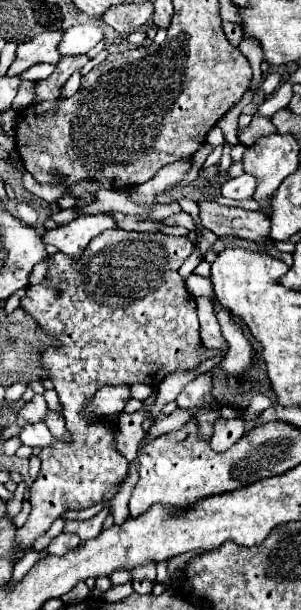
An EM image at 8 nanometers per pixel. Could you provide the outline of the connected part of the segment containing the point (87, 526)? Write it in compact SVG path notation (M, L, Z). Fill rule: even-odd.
M118 482L118 484L112 488L112 492L108 490L108 492L104 494L104 500L102 500L104 508L102 508L94 518L84 520L84 522L80 522L80 520L68 520L68 532L76 532L76 534L80 536L80 546L82 546L84 542L88 542L90 538L94 538L96 534L100 534L102 522L104 522L104 518L110 514L110 500L120 492L120 484L122 484L122 482Z

